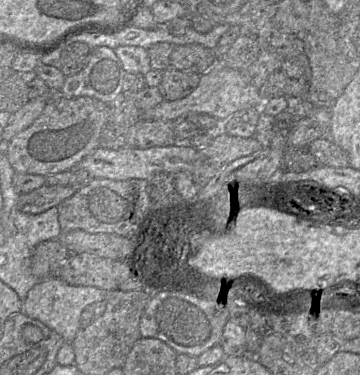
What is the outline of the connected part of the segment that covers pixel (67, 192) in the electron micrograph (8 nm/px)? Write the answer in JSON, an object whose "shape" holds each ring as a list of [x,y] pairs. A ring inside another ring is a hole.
{"shape":[[[44,184],[28,194],[21,194],[18,199],[18,209],[28,214],[39,214],[58,206],[76,191],[77,188],[71,186]]]}

